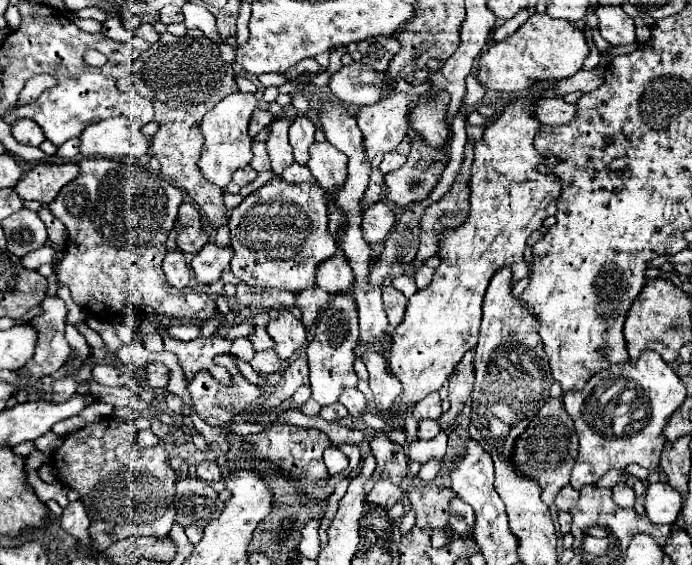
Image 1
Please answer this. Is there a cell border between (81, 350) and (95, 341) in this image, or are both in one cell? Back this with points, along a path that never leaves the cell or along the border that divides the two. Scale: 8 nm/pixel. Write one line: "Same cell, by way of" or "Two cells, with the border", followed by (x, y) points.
Two cells, with the border (74, 325), (78, 332), (86, 338), (86, 342), (88, 342), (89, 347), (93, 351)

